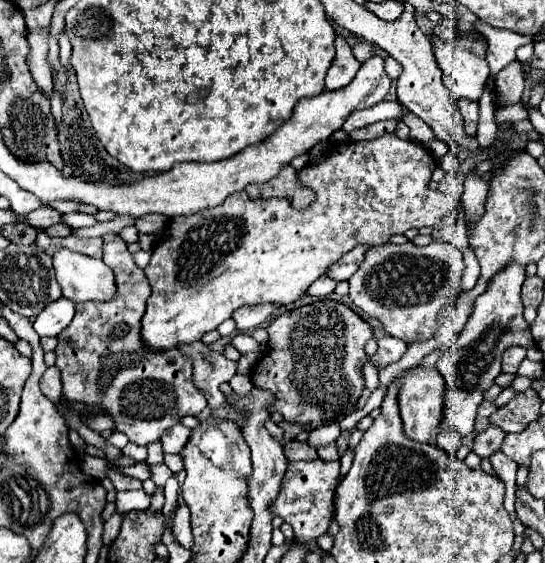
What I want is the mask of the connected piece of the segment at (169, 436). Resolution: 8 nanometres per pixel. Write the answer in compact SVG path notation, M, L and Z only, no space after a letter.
M181 423L168 429L160 439L164 453L179 454L185 447L189 435L191 430Z

